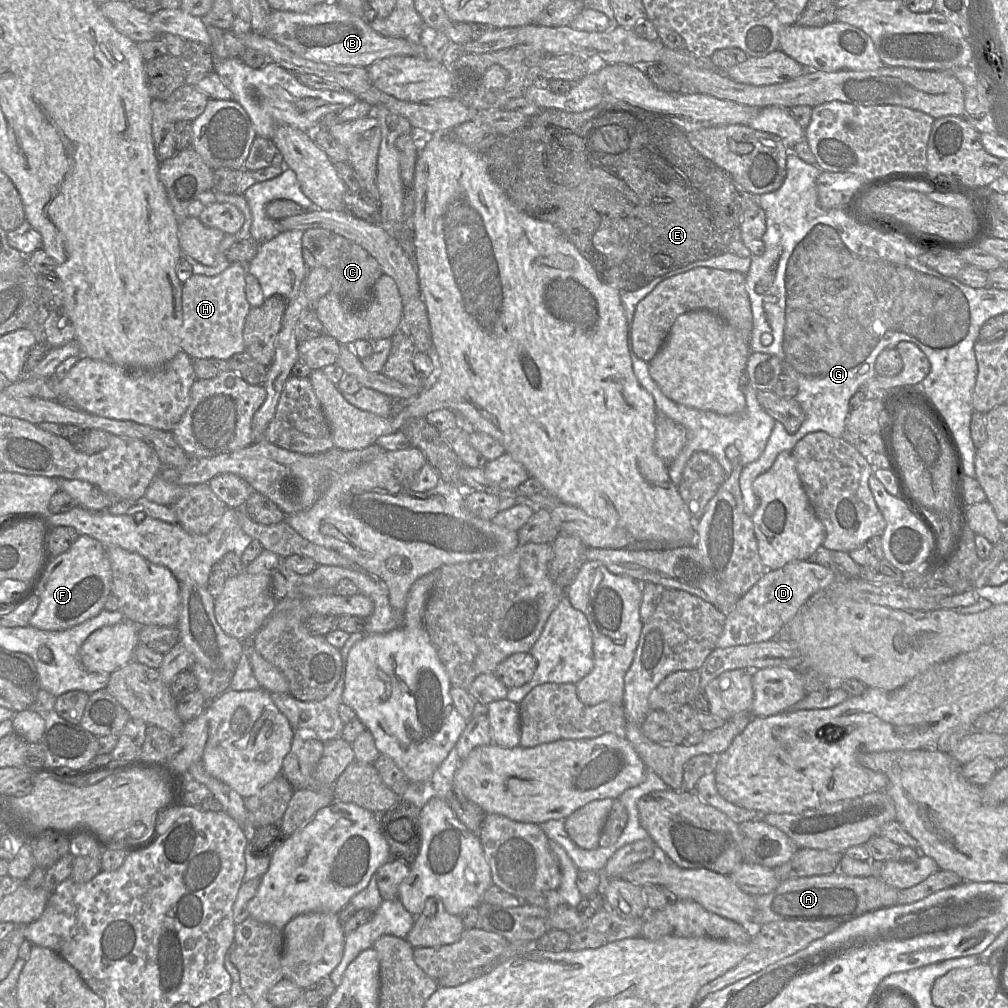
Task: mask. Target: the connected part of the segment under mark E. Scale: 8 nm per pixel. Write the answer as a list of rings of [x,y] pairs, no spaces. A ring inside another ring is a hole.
[[[600,105],[583,112],[542,109],[528,117],[524,125],[500,135],[485,153],[488,173],[504,189],[512,203],[528,217],[556,227],[594,268],[598,278],[619,292],[637,291],[652,280],[696,261],[708,260],[729,251],[729,245],[739,238],[743,212],[757,208],[758,197],[739,187],[731,176],[703,157],[690,144],[688,134],[667,119],[643,112],[626,112],[620,108]]]

